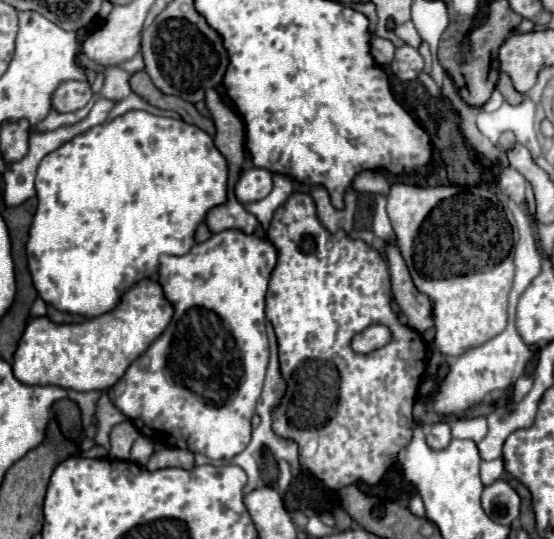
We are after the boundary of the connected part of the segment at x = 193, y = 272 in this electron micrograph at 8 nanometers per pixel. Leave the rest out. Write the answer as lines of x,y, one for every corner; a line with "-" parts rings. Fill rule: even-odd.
238,229
214,233
208,241
196,243
188,255
160,257
158,281
164,297
174,305
174,317
146,353
126,369
120,383
108,389
114,405
142,435
168,447
204,453
210,459
232,459
248,445
250,421
268,365
264,295
276,261
278,253
268,237
246,235

